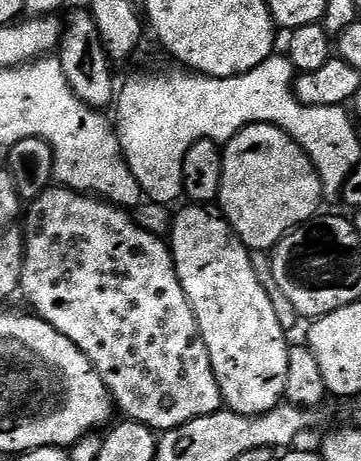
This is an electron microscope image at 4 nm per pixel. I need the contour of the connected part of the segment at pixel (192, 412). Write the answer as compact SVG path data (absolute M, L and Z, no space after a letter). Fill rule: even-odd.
M52 185L45 193L41 193L30 204L25 215L25 261L21 273L21 295L24 295L32 303L34 314L44 319L57 333L69 337L73 345L85 353L87 360L95 367L95 372L101 377L113 400L114 406L124 411L128 420L144 423L156 433L171 431L174 427L185 425L197 417L205 417L220 410L224 406L223 394L215 380L213 365L209 361L209 349L205 349L205 341L199 332L197 317L185 297L185 289L181 289L181 281L175 272L175 262L171 256L171 248L160 236L153 233L145 233L135 224L134 218L124 208L116 207L105 199L93 195L85 195L81 191L70 191L68 187Z

